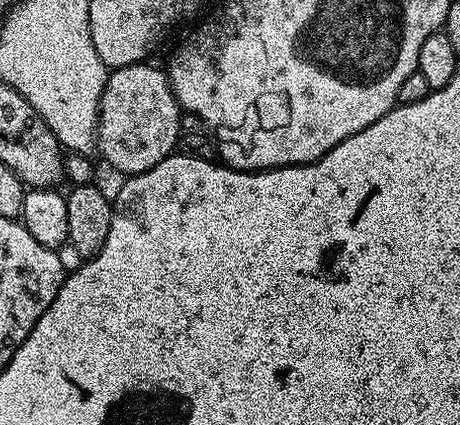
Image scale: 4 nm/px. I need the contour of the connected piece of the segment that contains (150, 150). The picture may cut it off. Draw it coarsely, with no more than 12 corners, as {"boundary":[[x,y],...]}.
{"boundary":[[163,67],[109,71],[96,148],[123,174],[177,151],[182,109]]}

